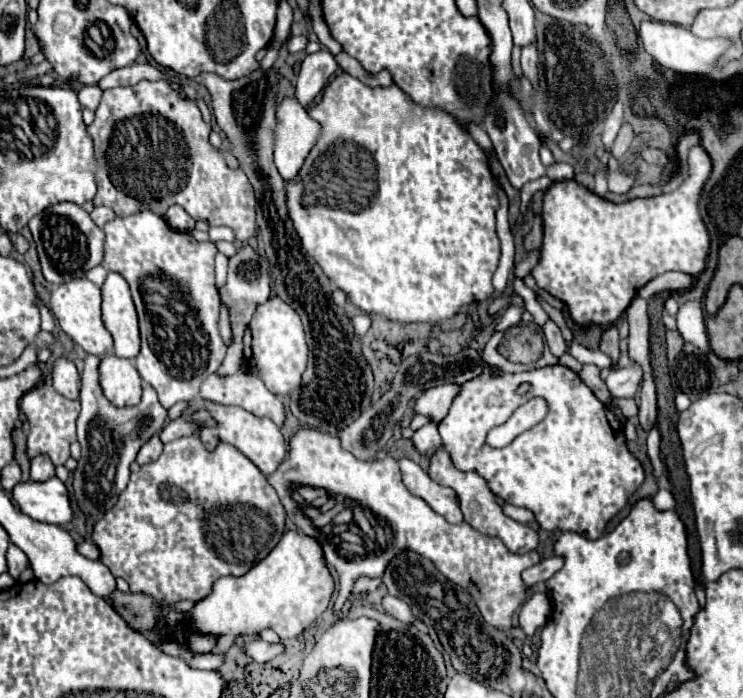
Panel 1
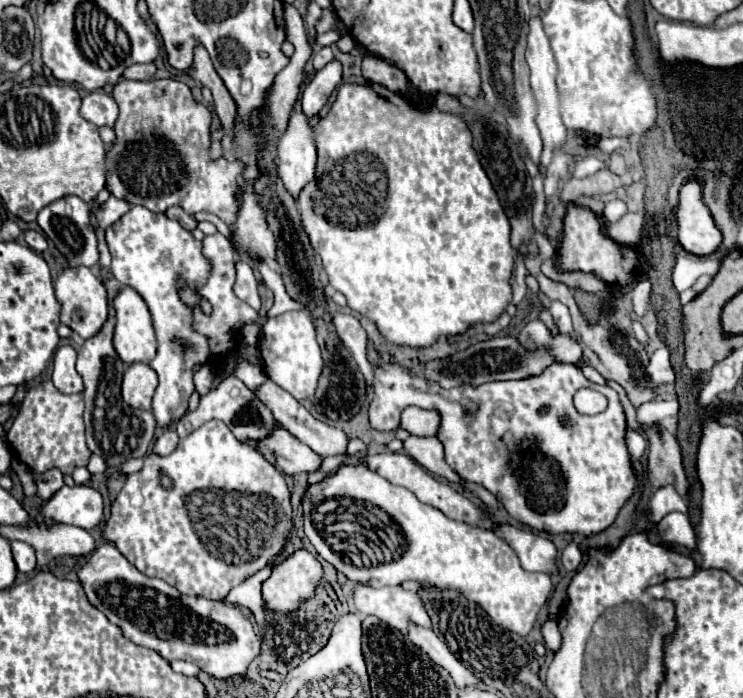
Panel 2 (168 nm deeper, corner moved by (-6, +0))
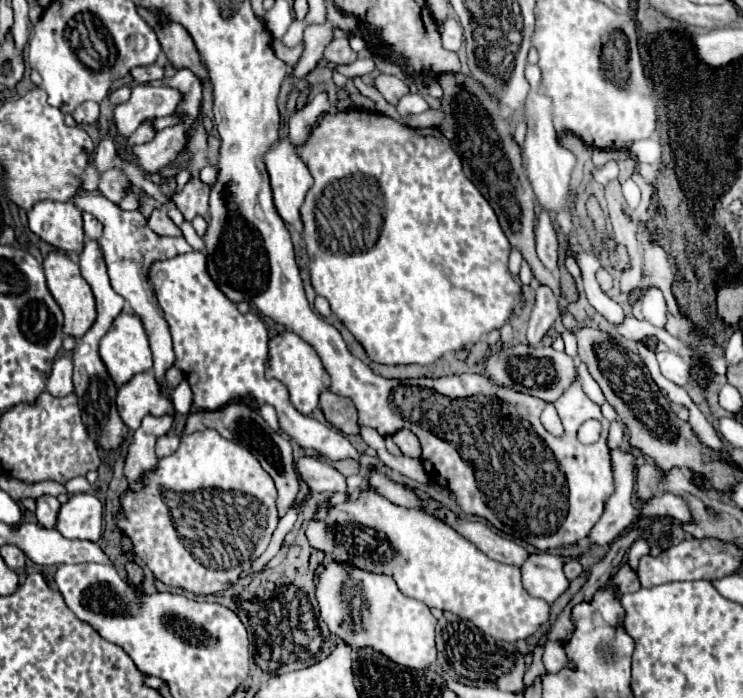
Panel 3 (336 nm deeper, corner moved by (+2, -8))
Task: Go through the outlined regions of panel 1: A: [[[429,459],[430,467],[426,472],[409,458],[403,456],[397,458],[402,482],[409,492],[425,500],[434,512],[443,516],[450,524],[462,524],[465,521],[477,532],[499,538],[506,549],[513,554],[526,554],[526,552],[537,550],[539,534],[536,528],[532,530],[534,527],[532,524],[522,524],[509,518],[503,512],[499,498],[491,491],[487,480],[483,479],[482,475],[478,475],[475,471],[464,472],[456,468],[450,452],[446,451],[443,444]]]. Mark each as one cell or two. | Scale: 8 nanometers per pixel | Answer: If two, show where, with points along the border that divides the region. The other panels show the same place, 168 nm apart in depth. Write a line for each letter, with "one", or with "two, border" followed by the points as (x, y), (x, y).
A: two, border (429, 471), (428, 474), (433, 479), (440, 484), (448, 486), (455, 493), (463, 520)

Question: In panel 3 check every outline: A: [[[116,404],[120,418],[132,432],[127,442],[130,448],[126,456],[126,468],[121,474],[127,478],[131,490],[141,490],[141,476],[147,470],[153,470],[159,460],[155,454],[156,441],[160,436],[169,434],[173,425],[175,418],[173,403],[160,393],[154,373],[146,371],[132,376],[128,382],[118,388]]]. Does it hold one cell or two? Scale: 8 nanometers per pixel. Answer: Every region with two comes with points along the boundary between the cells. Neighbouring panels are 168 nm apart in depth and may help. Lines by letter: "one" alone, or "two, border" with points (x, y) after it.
A: two, border (174, 413), (168, 412), (161, 415), (147, 414), (137, 428), (131, 431)

